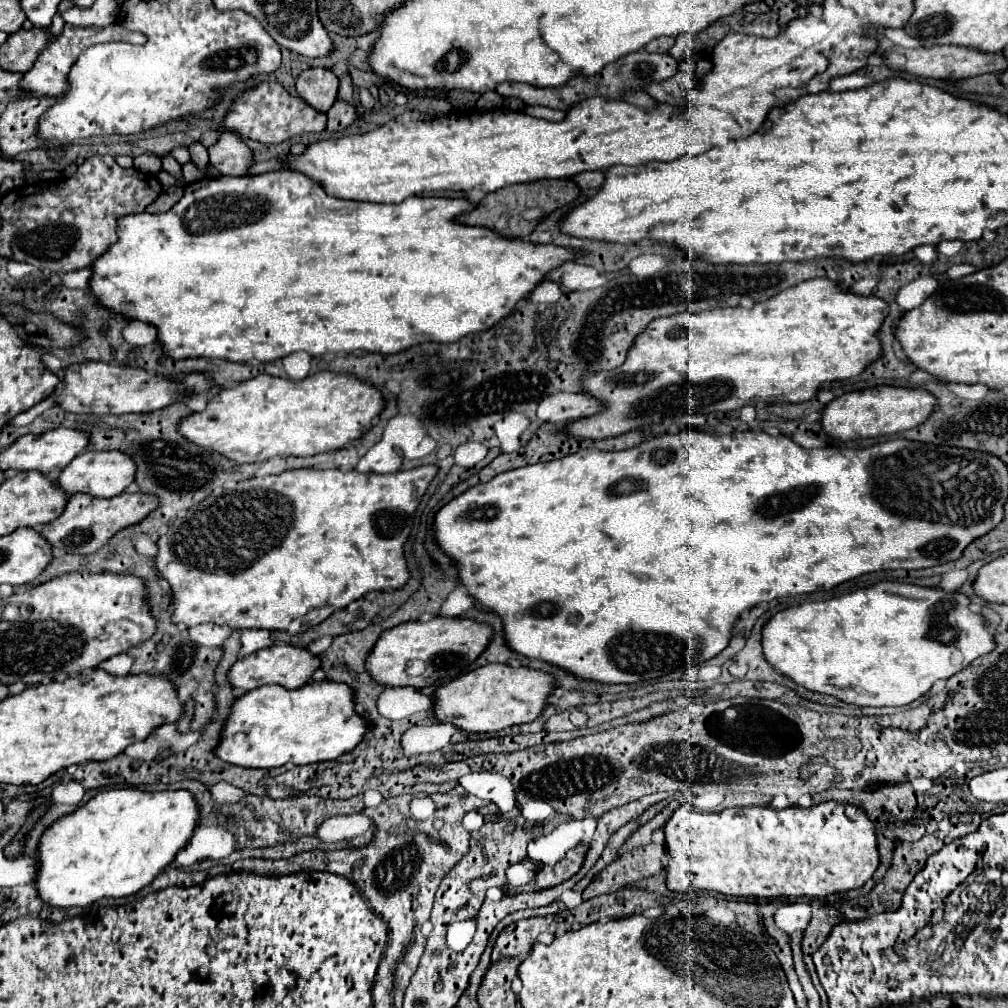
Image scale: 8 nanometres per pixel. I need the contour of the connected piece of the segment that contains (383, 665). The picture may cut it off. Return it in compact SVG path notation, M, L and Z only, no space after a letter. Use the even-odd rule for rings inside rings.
M432 617L428 621L408 621L390 629L388 633L384 633L384 637L380 637L380 641L372 649L372 657L368 657L368 671L376 677L376 681L390 687L410 685L422 689L438 681L448 683L470 671L472 663L490 645L492 635L494 629L488 623L478 623L474 619ZM414 659L424 661L426 665L424 673L418 677L408 675L406 671L406 665Z

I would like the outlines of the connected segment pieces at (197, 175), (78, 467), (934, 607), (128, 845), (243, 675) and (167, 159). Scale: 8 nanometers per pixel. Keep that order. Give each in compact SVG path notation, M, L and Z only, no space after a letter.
M188 162L182 166L182 173L184 178L184 185L199 181L205 177L205 174L202 173L202 171L193 170L193 165L191 165L191 162Z
M86 449L60 473L58 485L74 495L74 493L90 493L94 497L116 497L120 495L132 481L136 479L136 461L122 451L96 451Z
M880 581L844 597L802 603L776 613L762 631L764 657L774 669L810 691L828 693L858 707L902 707L926 695L936 681L950 679L974 659L996 649L994 635L988 631L988 621L980 613L974 613L970 605L972 601L962 593Z
M186 789L102 791L44 831L38 849L38 895L54 907L86 907L102 897L130 897L164 873L190 843L198 821L200 807Z
M272 645L266 649L260 649L258 653L246 655L242 659L236 661L236 665L232 665L228 677L232 687L236 689L256 689L260 685L284 685L288 689L298 689L302 685L306 685L312 675L320 669L322 661L318 655L314 655L312 651L308 651L306 647L294 647L294 645Z
M166 153L166 155L162 157L162 169L168 171L170 175L174 175L174 177L180 177L180 163L178 163L170 153Z

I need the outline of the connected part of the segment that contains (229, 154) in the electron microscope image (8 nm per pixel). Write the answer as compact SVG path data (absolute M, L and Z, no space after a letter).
M222 131L218 141L208 147L210 165L228 177L246 177L254 165L254 153L244 147L244 141L228 131Z

